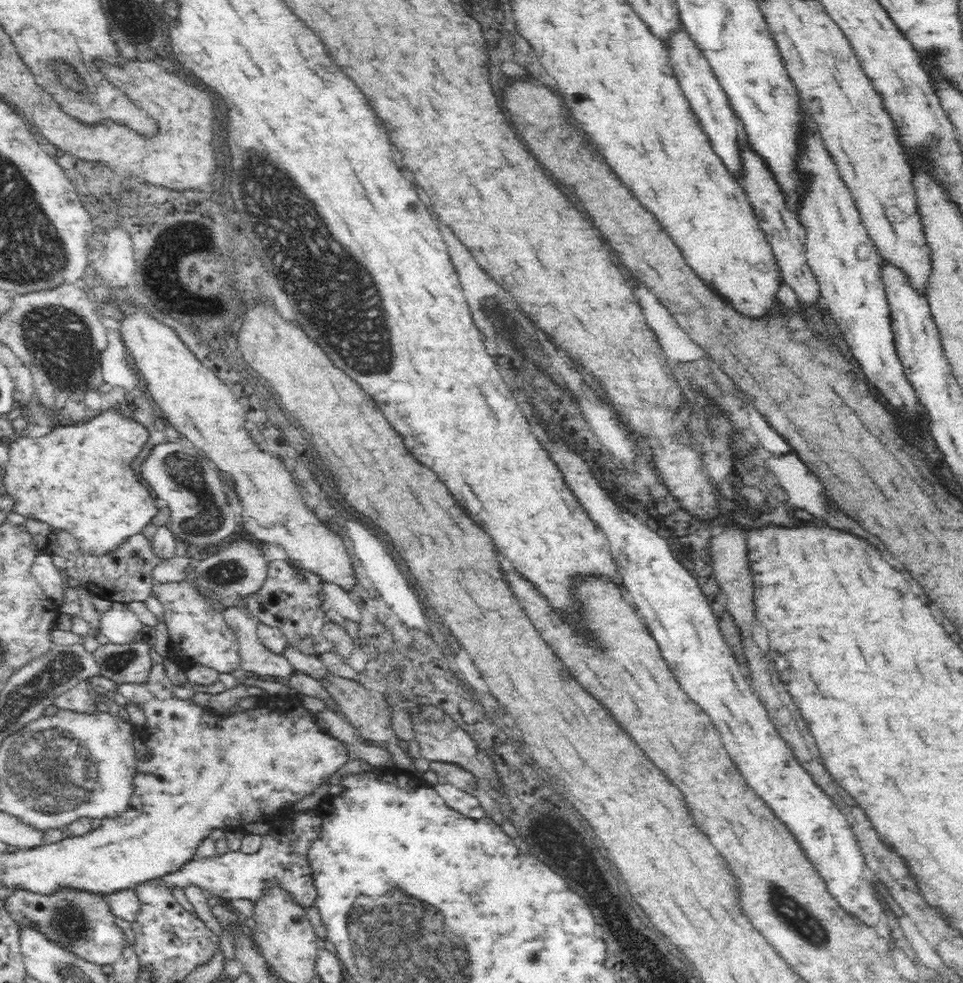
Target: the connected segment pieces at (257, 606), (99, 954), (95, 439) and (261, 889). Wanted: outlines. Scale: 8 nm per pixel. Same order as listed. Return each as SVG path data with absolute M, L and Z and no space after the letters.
M274 560L270 564L268 580L262 592L254 598L248 598L249 614L252 618L271 627L279 628L287 641L303 654L321 655L334 650L333 644L322 633L325 611L321 609L318 595L312 590L300 570L290 567L283 561Z
M14 890L6 900L6 907L16 922L32 919L42 931L62 946L74 949L83 959L98 966L114 964L127 946L125 935L116 926L115 915L108 907L107 897L87 892L60 892L54 896L34 895L24 890Z
M108 412L84 426L62 430L57 426L44 437L16 438L8 444L9 461L2 470L3 490L12 502L10 512L20 514L26 520L46 524L51 532L70 536L82 556L108 556L110 552L118 550L128 538L142 534L142 530L150 526L158 514L159 507L126 466L126 462L140 452L148 436L148 430L143 426L136 426Z
M303 812L288 818L286 824L278 824L262 835L262 848L257 854L245 854L241 851L227 852L211 858L194 858L176 871L167 872L155 879L162 888L190 888L196 886L205 890L218 901L251 900L258 902L270 890L279 888L288 898L302 909L312 907L317 892L312 883L308 867L308 847L320 832L321 819L312 812Z

